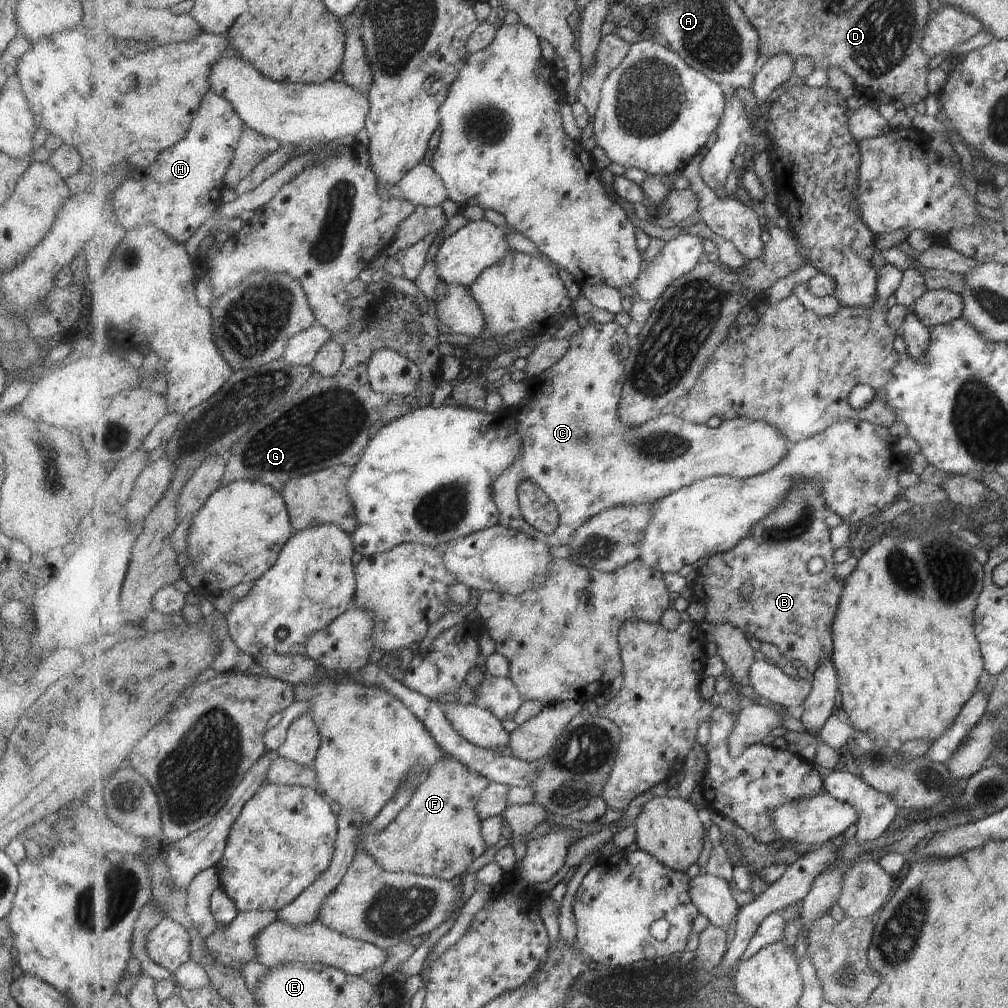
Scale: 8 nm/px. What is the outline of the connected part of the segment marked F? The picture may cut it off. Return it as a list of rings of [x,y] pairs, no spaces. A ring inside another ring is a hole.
[[[453,755],[441,757],[427,772],[395,822],[384,831],[369,831],[359,842],[359,853],[371,855],[387,871],[453,880],[488,848],[477,805],[490,783],[491,780]]]

